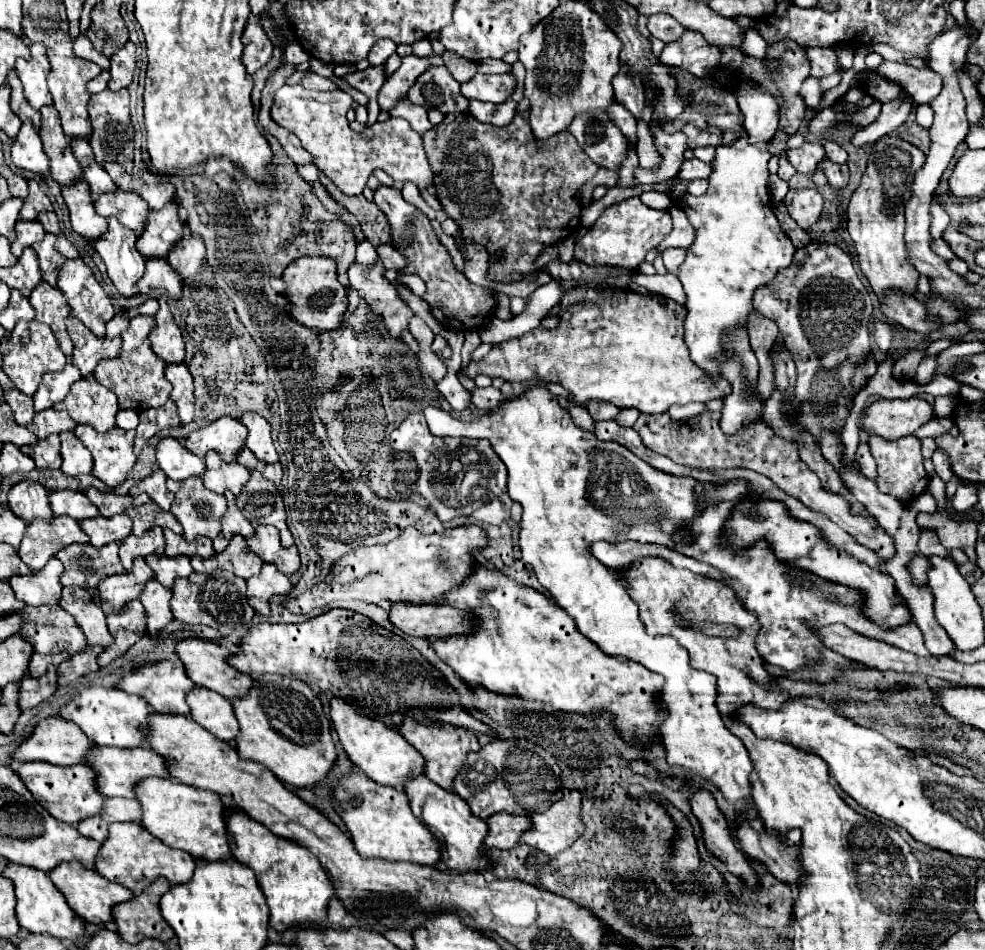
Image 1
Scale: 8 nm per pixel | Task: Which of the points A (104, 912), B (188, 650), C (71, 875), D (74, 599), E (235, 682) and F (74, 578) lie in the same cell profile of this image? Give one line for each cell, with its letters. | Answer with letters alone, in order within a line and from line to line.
A C
B E
D
F

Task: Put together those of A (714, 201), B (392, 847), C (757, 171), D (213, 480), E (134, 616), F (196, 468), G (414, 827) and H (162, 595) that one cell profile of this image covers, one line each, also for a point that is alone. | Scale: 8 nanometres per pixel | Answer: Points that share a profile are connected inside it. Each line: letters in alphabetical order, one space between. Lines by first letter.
A C
B G
D
E
F
H

